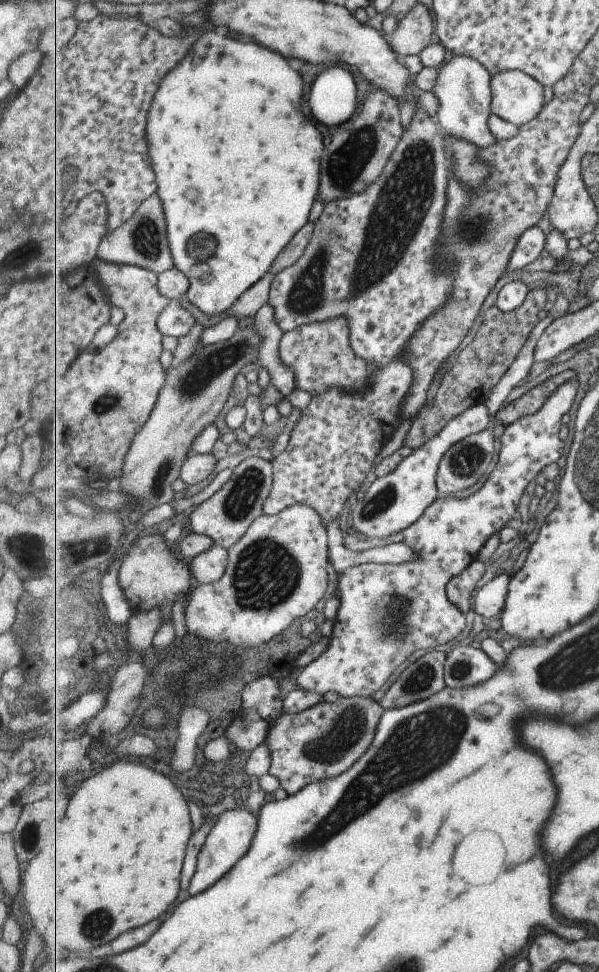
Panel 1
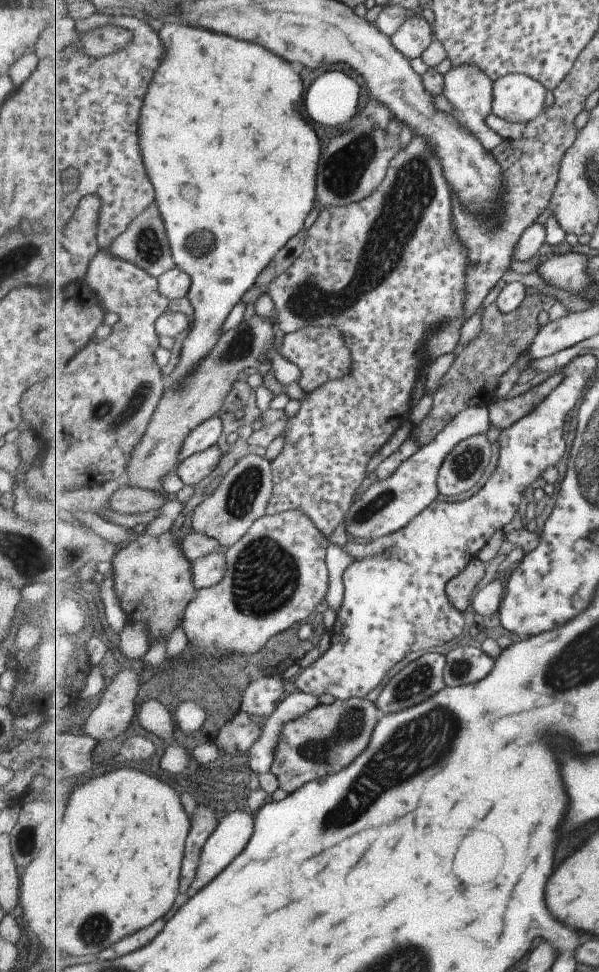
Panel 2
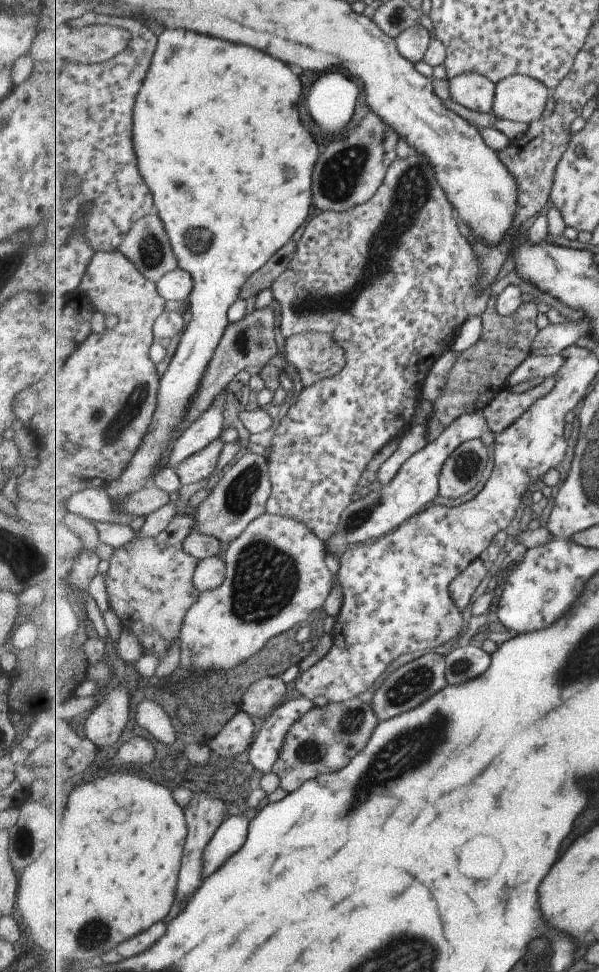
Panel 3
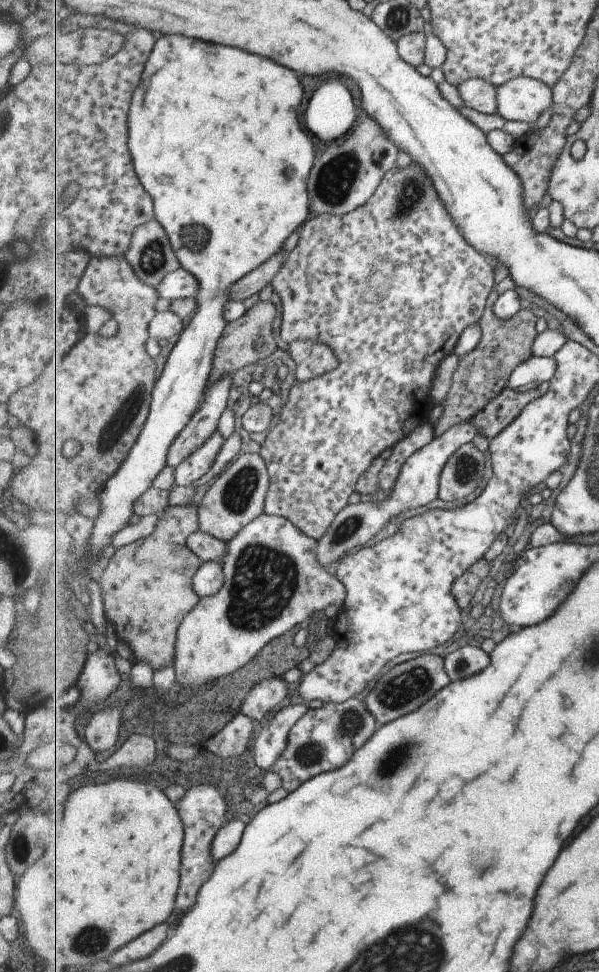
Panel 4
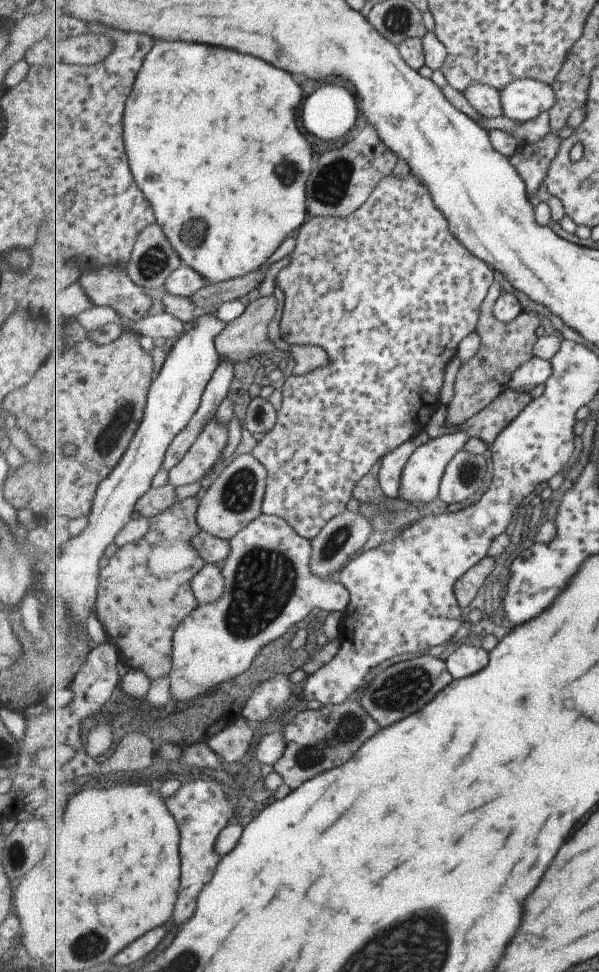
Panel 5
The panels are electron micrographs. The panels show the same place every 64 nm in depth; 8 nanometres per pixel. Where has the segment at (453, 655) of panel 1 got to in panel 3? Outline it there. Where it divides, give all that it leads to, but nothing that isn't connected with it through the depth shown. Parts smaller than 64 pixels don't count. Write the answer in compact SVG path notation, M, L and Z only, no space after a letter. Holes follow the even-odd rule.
M462 642L461 646L446 656L446 674L449 684L469 682L485 674L491 666L492 655L483 647L471 646Z

